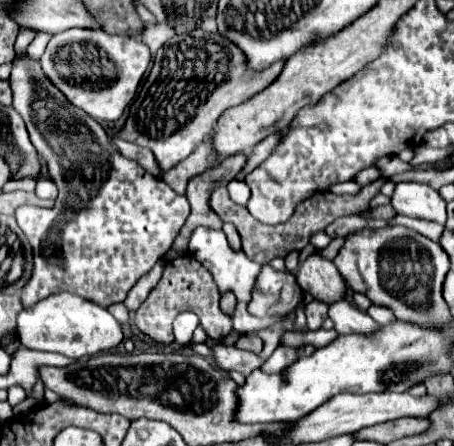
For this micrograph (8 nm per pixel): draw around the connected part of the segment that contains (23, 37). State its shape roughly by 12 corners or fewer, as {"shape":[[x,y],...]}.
{"shape":[[20,29],[16,53],[24,53],[30,45],[34,29]]}

